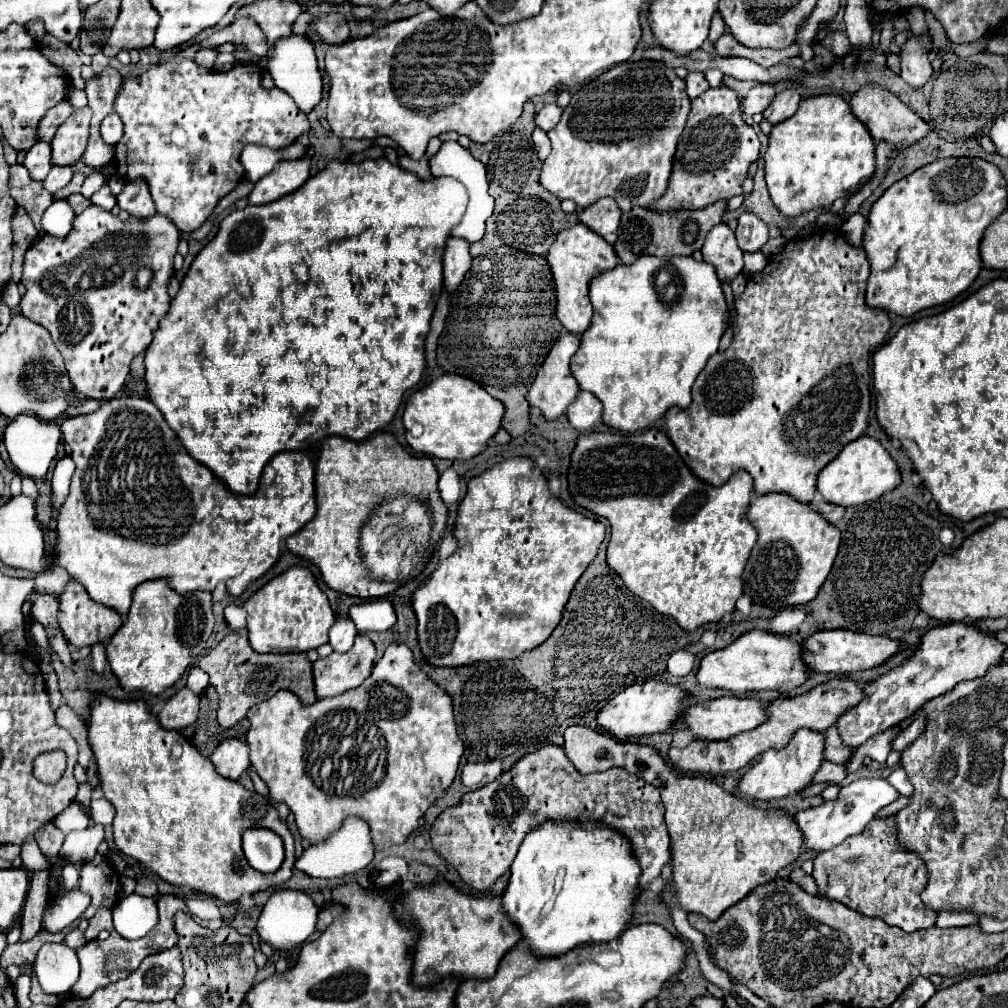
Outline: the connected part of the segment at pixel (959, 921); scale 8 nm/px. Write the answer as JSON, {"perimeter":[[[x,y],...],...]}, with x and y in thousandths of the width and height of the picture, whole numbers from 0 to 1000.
{"perimeter":[[[938,903],[933,905],[931,909],[931,919],[962,919],[962,917],[970,917],[970,907],[966,907],[964,903]]]}

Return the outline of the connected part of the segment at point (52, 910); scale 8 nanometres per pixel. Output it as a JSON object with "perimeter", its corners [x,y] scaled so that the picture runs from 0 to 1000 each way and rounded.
{"perimeter":[[[69,883],[62,887],[54,897],[50,897],[44,905],[44,921],[50,925],[63,923],[71,919],[71,915],[79,913],[89,897],[89,889],[79,883]]]}

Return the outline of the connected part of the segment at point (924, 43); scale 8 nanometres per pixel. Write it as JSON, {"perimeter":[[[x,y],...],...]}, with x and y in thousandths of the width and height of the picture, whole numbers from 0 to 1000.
{"perimeter":[[[903,36],[901,42],[895,46],[895,71],[893,71],[893,75],[905,87],[915,87],[925,75],[925,65],[923,65],[921,54],[919,54],[921,44],[923,44],[923,36],[915,36],[915,38]]]}

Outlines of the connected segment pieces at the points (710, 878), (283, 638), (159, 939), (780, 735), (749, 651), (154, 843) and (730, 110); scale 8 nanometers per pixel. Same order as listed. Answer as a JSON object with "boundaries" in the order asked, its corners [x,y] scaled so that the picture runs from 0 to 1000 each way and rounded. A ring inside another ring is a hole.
{"boundaries":[[[[571,718],[571,720],[563,720],[560,726],[560,744],[575,768],[599,766],[601,762],[617,760],[625,768],[637,770],[641,776],[653,780],[657,788],[657,796],[661,800],[661,819],[667,833],[667,859],[669,859],[667,885],[665,883],[657,885],[657,893],[661,899],[667,897],[677,899],[681,905],[692,905],[698,907],[702,913],[712,913],[720,901],[734,895],[738,889],[742,889],[742,885],[746,885],[756,877],[766,875],[772,869],[772,865],[784,859],[786,855],[790,855],[790,851],[796,845],[798,827],[794,825],[790,813],[780,804],[756,804],[720,786],[714,778],[710,778],[700,770],[673,768],[647,740],[611,736],[609,732],[601,730],[601,726]]],[[[290,562],[268,575],[244,595],[242,605],[246,607],[248,639],[254,647],[306,647],[325,637],[325,625],[331,619],[327,597],[304,562]]],[[[159,889],[157,891],[157,899],[159,899],[159,913],[143,931],[139,931],[139,933],[125,933],[119,927],[115,927],[115,923],[111,923],[105,933],[89,933],[85,938],[81,938],[75,944],[77,952],[79,952],[79,970],[77,970],[77,974],[69,982],[73,988],[87,990],[97,980],[103,980],[103,978],[107,978],[111,974],[117,974],[117,972],[125,970],[129,964],[133,964],[139,958],[139,954],[145,948],[175,938],[177,929],[175,929],[175,923],[173,923],[173,909],[175,909],[175,905],[188,907],[188,903],[187,903],[185,895],[175,891],[175,889]]],[[[829,673],[819,679],[810,681],[808,685],[788,690],[788,692],[772,692],[766,698],[762,698],[762,716],[754,718],[752,722],[744,726],[736,726],[732,730],[726,730],[722,734],[714,736],[700,736],[700,734],[688,734],[681,742],[665,742],[665,754],[671,762],[677,766],[690,766],[690,768],[720,768],[738,762],[752,750],[756,750],[760,744],[774,744],[782,738],[786,728],[792,722],[806,722],[812,726],[817,726],[819,722],[827,720],[829,714],[841,706],[843,702],[851,700],[857,694],[857,685],[843,673]]],[[[744,625],[724,641],[700,649],[690,671],[692,679],[700,683],[720,683],[726,687],[746,685],[782,687],[800,677],[802,661],[798,661],[796,655],[796,637],[760,625]]],[[[97,690],[91,698],[91,708],[87,714],[87,736],[93,744],[97,756],[97,770],[101,774],[103,792],[111,796],[115,802],[113,812],[113,835],[119,845],[131,849],[151,865],[155,865],[161,873],[173,879],[187,879],[194,885],[208,887],[218,891],[222,897],[232,897],[240,887],[254,887],[268,879],[282,877],[292,863],[292,831],[284,817],[278,813],[274,802],[262,790],[252,784],[244,784],[238,776],[226,774],[218,770],[208,752],[202,752],[196,742],[192,742],[187,734],[183,734],[173,724],[163,724],[157,714],[149,708],[143,694],[119,696],[107,690]],[[171,742],[177,742],[175,752],[171,750]],[[244,821],[266,821],[282,833],[284,855],[278,863],[270,867],[260,867],[248,861],[242,845],[240,845],[240,825]]],[[[720,85],[702,87],[685,103],[685,115],[681,119],[679,133],[673,139],[663,187],[655,198],[643,202],[643,208],[692,208],[712,198],[724,198],[736,192],[736,181],[742,175],[744,163],[752,159],[752,151],[752,133],[744,123],[740,123],[730,91]]]]}

